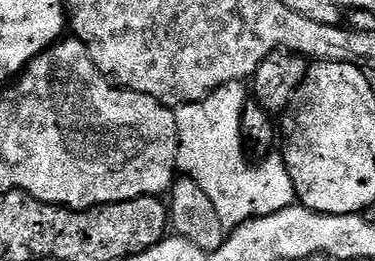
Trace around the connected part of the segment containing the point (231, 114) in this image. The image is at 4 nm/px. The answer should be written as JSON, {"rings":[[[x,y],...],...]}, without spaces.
{"rings":[[[234,81],[222,85],[197,103],[175,109],[179,132],[178,168],[209,195],[224,227],[244,225],[254,217],[273,215],[296,200],[290,177],[282,172],[263,174],[259,167],[249,164],[241,137],[242,109],[248,100],[248,86],[242,81]]]}

